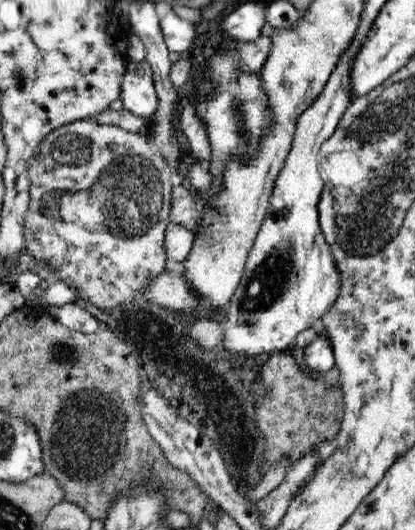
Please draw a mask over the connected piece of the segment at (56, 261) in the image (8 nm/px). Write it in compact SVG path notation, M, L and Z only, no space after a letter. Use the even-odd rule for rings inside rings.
M92 118L77 120L73 123L58 127L49 134L35 149L34 160L30 162L30 202L29 209L25 218L24 244L26 250L42 265L48 265L56 273L56 277L65 284L71 286L73 290L79 291L84 301L91 303L99 309L115 309L125 303L133 301L149 301L142 297L146 293L146 288L150 287L151 281L167 271L167 256L163 250L163 239L165 239L165 229L169 225L172 188L175 184L171 166L166 162L164 157L156 150L149 139L142 136L137 130L129 131L121 126L101 125Z

